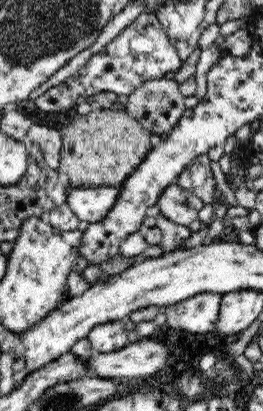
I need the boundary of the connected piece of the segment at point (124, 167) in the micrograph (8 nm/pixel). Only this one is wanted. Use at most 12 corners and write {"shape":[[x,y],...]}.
{"shape":[[121,107],[60,131],[72,188],[122,186],[152,149]]}

